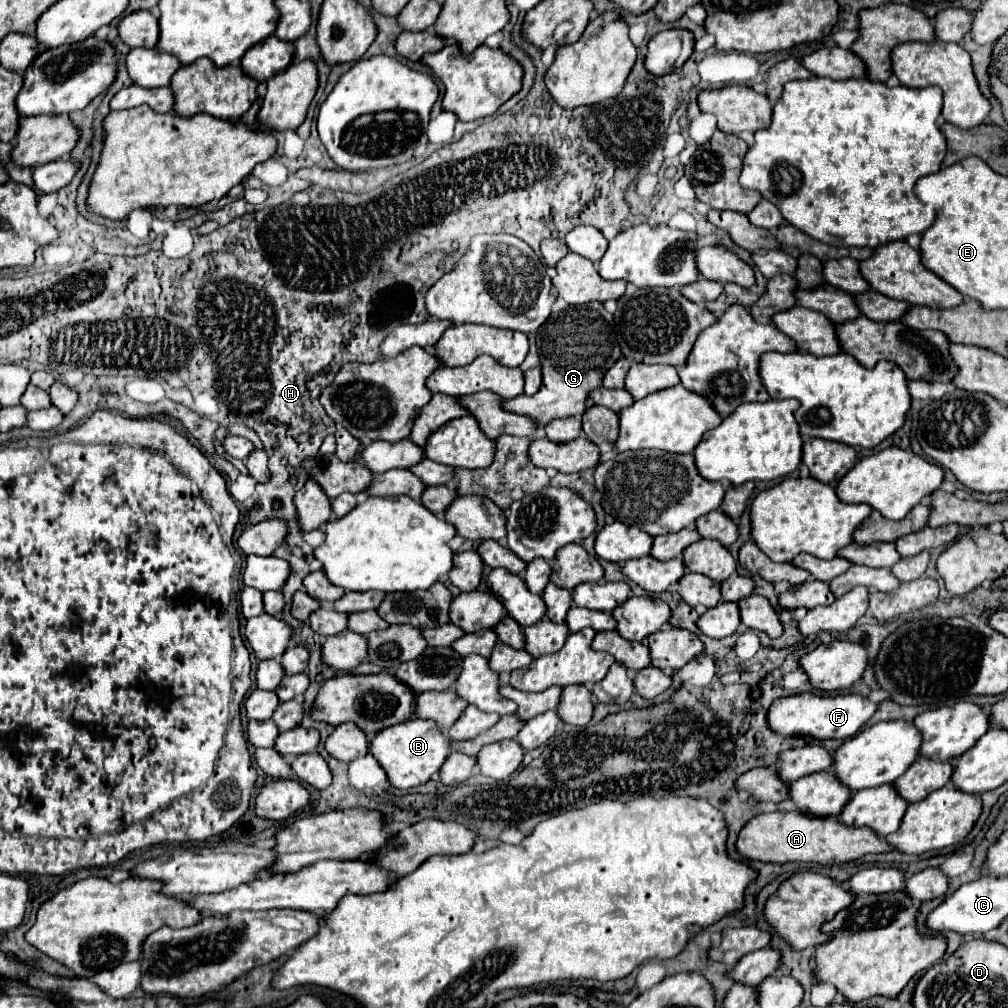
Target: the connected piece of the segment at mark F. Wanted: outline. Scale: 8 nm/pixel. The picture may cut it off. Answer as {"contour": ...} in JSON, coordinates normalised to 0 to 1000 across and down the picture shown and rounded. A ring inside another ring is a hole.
{"contour":[[[793,688],[787,691],[769,693],[763,703],[765,723],[775,729],[791,729],[791,731],[809,731],[813,735],[818,733],[842,733],[846,731],[854,719],[858,719],[866,707],[870,705],[870,697],[862,695],[856,689],[828,689],[828,691],[813,691],[807,688]]]}

